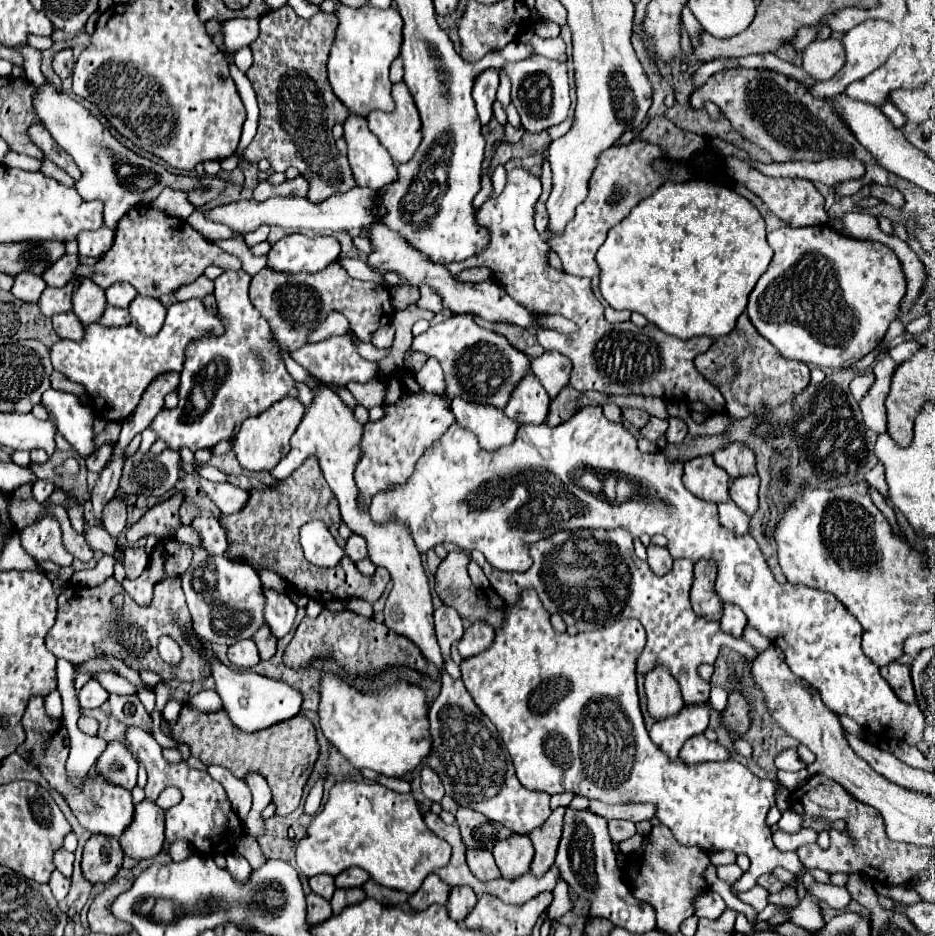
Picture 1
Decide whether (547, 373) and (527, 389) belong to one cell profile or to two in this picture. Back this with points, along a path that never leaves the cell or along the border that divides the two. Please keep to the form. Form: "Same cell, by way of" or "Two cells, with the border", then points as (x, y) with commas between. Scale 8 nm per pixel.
Two cells, with the border (529, 371), (532, 371), (538, 377), (539, 383), (542, 384), (542, 386), (546, 389), (546, 392), (548, 393), (548, 396), (550, 396), (551, 399)

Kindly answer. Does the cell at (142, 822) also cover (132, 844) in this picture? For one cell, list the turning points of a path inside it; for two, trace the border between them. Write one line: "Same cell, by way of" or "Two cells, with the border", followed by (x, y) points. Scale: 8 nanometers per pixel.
Same cell, by way of (136, 834)

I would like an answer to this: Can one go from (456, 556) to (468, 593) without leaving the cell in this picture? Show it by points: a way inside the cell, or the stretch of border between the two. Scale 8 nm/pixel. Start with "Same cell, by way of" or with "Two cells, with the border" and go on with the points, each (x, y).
Same cell, by way of (458, 577)

